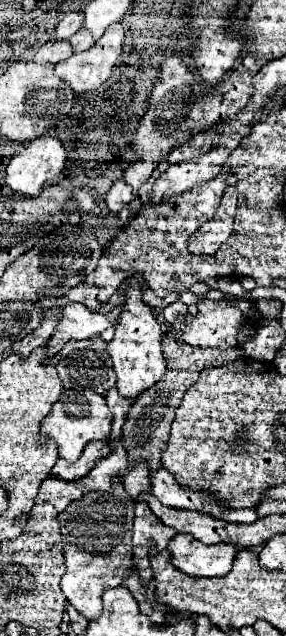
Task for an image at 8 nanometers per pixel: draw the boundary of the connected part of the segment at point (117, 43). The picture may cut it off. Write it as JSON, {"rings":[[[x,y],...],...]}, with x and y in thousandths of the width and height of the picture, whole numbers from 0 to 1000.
{"rings":[[[395,36],[371,47],[364,55],[336,64],[336,71],[315,80],[259,83],[245,93],[210,96],[189,108],[189,115],[231,127],[266,149],[301,149],[301,146],[336,146],[336,153],[364,143],[364,131],[392,121],[392,108],[406,105],[427,80],[434,80],[434,61],[441,61],[441,46],[427,36]]]}

